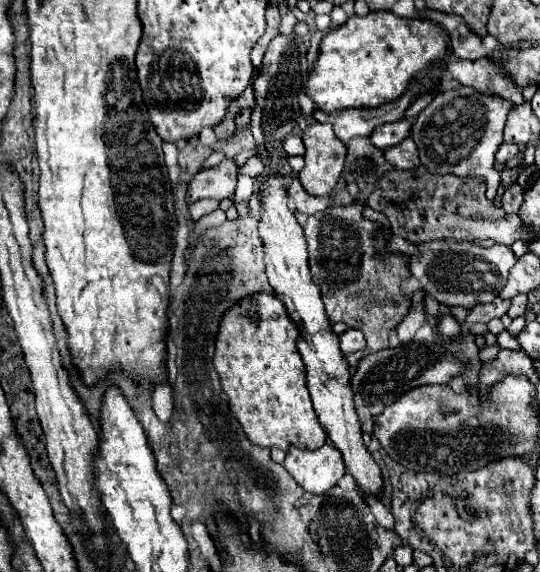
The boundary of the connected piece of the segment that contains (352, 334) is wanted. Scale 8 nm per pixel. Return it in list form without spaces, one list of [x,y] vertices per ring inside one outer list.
[[[346,329],[340,335],[340,349],[342,349],[344,355],[364,349],[364,345],[366,345],[366,339],[364,339],[364,335],[358,329]]]

